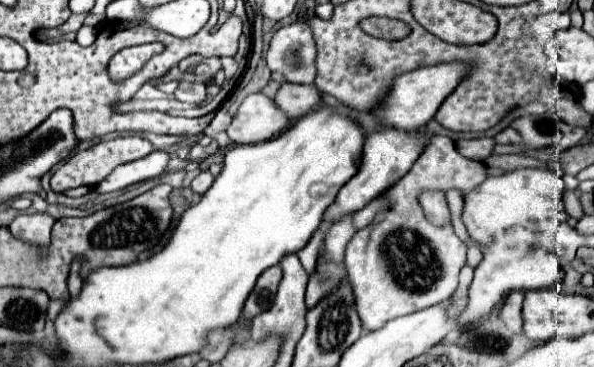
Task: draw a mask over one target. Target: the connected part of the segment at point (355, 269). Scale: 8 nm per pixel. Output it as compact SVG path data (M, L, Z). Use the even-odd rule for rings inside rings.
M431 137L431 143L411 171L387 191L391 209L379 213L379 217L365 229L359 229L345 249L347 279L365 331L377 331L395 317L427 309L453 295L459 283L459 271L465 265L467 245L451 227L431 225L423 217L417 197L425 189L461 189L463 195L467 195L467 191L475 189L485 179L487 173L483 163L459 155L451 139Z

